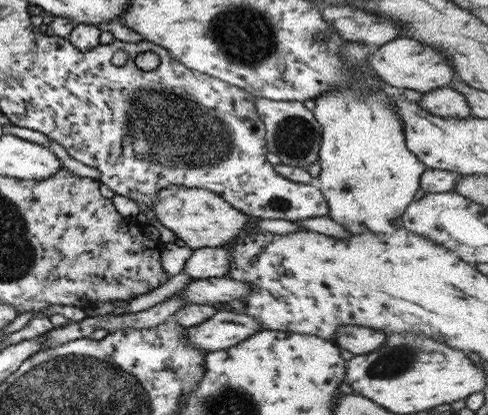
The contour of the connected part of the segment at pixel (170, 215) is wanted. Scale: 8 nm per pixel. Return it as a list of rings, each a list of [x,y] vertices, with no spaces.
[[[167,186],[159,190],[152,211],[155,213],[156,220],[191,250],[222,247],[233,238],[237,238],[251,222],[249,215],[238,212],[225,202],[223,197],[217,196],[214,192],[199,188],[185,188],[185,186]]]

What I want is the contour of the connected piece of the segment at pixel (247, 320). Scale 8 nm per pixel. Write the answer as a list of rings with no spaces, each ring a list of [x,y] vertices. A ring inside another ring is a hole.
[[[217,310],[207,320],[185,328],[183,335],[188,346],[208,353],[235,346],[259,331],[261,325],[255,317],[242,311]]]

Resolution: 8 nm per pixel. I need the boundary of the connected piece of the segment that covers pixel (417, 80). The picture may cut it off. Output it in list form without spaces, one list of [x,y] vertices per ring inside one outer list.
[[[399,36],[385,44],[372,48],[367,56],[368,66],[373,74],[381,81],[395,88],[409,88],[421,94],[434,88],[445,87],[453,78],[453,67],[447,61],[445,53],[441,53],[437,47],[427,45],[423,41],[417,41],[411,37]]]

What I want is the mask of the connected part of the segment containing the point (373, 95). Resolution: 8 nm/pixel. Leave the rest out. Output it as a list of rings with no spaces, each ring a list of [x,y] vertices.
[[[331,90],[331,92],[325,92],[323,96],[315,97],[313,104],[312,115],[322,128],[321,142],[317,153],[320,171],[314,183],[325,199],[328,209],[326,216],[336,224],[362,224],[364,226],[365,222],[375,220],[375,218],[393,220],[393,218],[397,218],[401,214],[403,215],[405,208],[411,203],[413,195],[417,192],[417,188],[419,188],[419,177],[426,169],[426,166],[407,150],[403,134],[403,124],[401,124],[399,116],[395,114],[395,110],[393,110],[393,106],[389,102],[389,96],[383,90],[365,90],[365,94],[361,94],[359,90]]]

